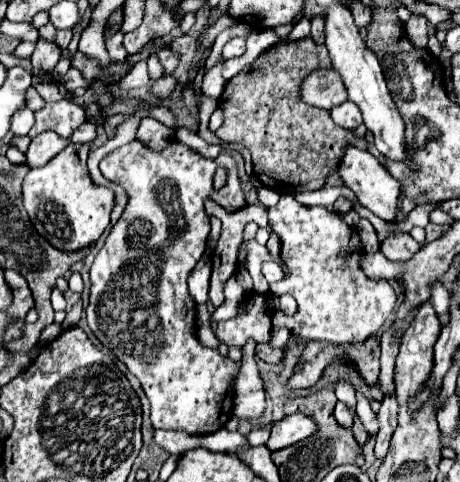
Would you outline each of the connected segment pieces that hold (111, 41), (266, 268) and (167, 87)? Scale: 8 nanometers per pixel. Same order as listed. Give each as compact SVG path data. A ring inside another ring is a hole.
M116 32L114 36L106 38L106 50L108 50L112 62L124 62L124 58L128 56L122 40L124 40L124 34L122 32Z
M274 262L264 264L264 266L262 266L262 272L264 272L264 276L266 276L266 280L268 280L270 284L272 284L272 282L278 282L278 280L282 280L282 278L284 278L282 268L280 268L278 264L274 264Z
M160 78L160 80L156 80L154 94L166 98L166 96L172 92L172 88L174 88L174 80L172 80L172 78Z

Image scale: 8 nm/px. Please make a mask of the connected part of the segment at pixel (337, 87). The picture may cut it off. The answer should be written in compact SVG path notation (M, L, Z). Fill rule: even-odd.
M316 70L302 82L302 100L310 106L332 110L348 100L344 82L336 70Z

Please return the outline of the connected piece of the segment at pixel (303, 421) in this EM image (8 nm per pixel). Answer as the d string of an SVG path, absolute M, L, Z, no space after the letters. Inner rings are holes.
M304 414L284 416L282 420L274 422L266 446L272 452L276 452L276 450L292 446L292 444L296 444L296 442L300 442L312 434L314 434L314 424L308 416L304 416Z

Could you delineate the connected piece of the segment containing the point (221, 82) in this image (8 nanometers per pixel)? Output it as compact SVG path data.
M220 56L218 64L214 68L210 68L206 74L204 74L204 82L202 82L202 92L212 96L212 98L218 98L226 86L226 80L222 78L222 64L224 64L224 58Z

